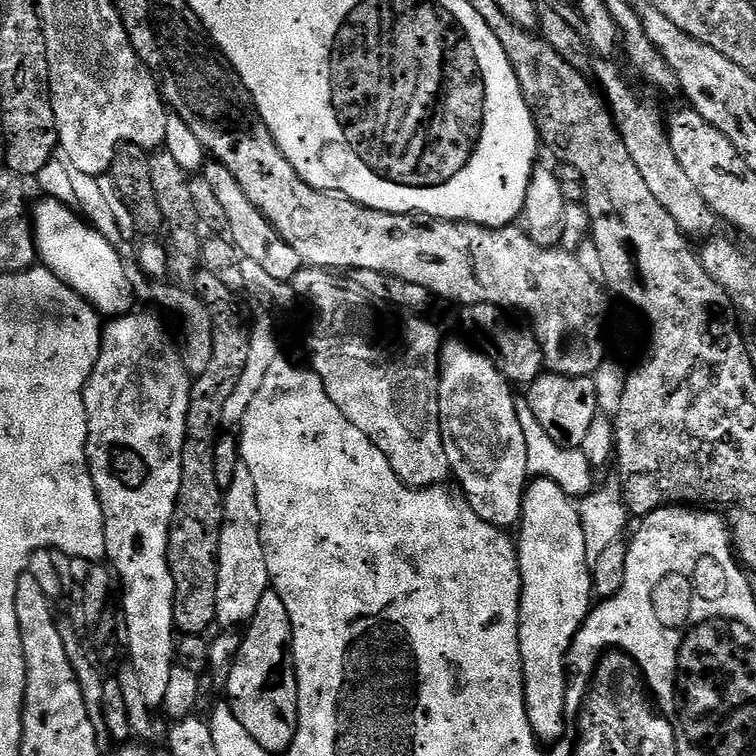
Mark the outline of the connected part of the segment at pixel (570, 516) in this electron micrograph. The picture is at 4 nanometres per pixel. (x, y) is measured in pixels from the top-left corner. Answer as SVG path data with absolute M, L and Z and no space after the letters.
M533 479L524 490L524 506L520 509L520 522L518 525L518 555L520 558L520 625L518 626L518 646L522 658L522 670L524 671L524 701L526 702L526 714L530 718L530 726L534 730L537 740L541 745L551 746L558 740L565 739L564 723L566 717L566 690L568 689L568 652L572 648L574 638L580 632L590 609L594 604L594 593L592 590L592 570L588 558L588 547L586 546L586 534L584 523L580 521L580 509L574 503L573 497L568 496L558 486L558 482L549 480Z

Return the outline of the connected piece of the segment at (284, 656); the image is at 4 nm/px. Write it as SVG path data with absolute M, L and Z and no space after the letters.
M271 590L264 592L262 598L258 598L258 610L254 610L251 620L243 629L240 649L232 659L232 666L228 670L226 687L228 687L229 704L227 707L230 709L231 719L233 716L236 719L233 721L244 728L246 734L250 734L250 738L258 742L258 746L265 753L287 753L298 730L298 682L290 659L291 643L290 614L286 614L286 606L282 598L278 598L278 594Z

